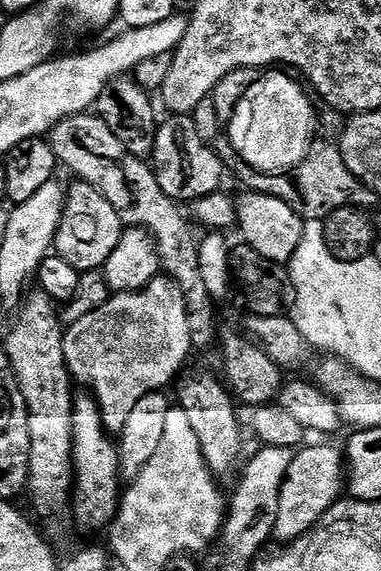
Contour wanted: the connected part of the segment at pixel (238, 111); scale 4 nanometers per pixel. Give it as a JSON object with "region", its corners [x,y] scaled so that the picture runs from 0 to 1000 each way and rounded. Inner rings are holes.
{"region":[[[711,123],[690,131],[701,130],[682,140],[661,138],[640,168],[619,180],[601,205],[601,259],[609,268],[635,266],[627,280],[648,275],[669,292],[724,299],[732,294],[761,294],[774,280],[793,282],[806,273],[822,243],[814,212],[832,207],[832,194],[816,184],[819,170],[795,163],[798,149],[782,138],[761,140],[751,133],[756,128],[743,123]]]}

